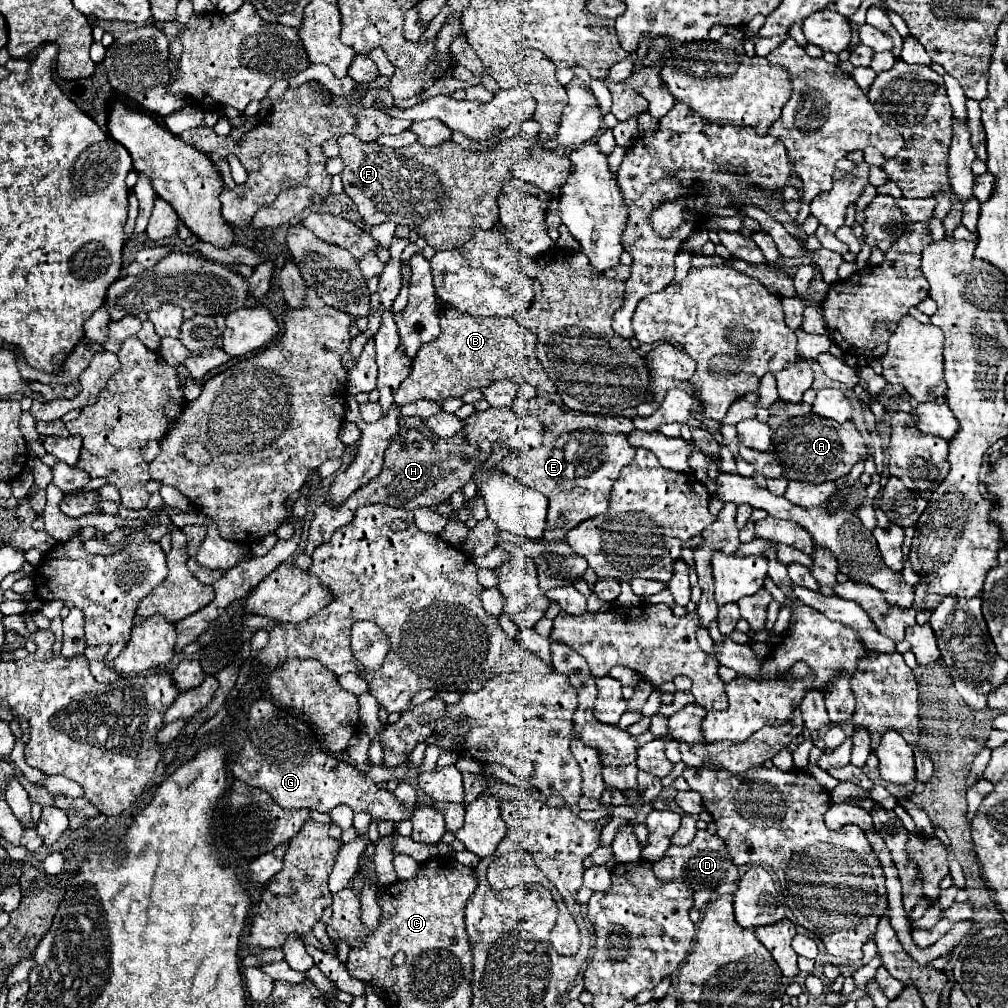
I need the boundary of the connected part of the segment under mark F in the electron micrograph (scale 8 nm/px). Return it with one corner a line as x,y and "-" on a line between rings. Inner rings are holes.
518,132
502,138
494,150
472,154
452,140
434,148
414,142
394,150
376,142
364,144
350,134
338,138
340,158
344,162
344,192
356,204
362,222
366,226
382,222
412,226
436,252
460,248
466,240
474,238
476,228
490,230
490,226
496,226
498,196
502,194
502,186
514,180
510,168
518,160
530,158
534,144
536,138
524,138

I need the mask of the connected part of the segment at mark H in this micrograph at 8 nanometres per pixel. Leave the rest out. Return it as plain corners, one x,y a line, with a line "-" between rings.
488,408
486,412
474,412
464,420
462,432
452,438
438,438
430,442
420,432
404,432
396,442
392,442
384,456
384,468
380,474
370,480
366,486
358,488
342,508
332,508
330,504
322,502
308,528
306,540
306,554
312,556
314,548
328,542
334,530
346,526
354,516
354,508
364,504
386,504
404,510
416,510
422,506
438,506
450,498
450,494
462,488
474,474
478,462
488,460
490,446
494,442
502,442
512,450
530,450
542,444
544,428
534,416
516,416
510,408

